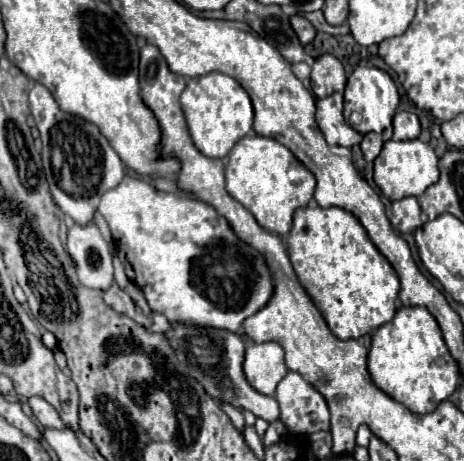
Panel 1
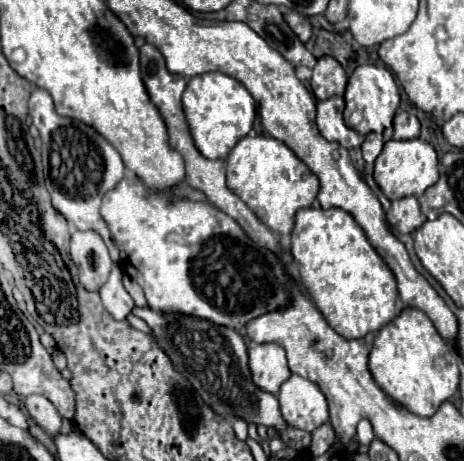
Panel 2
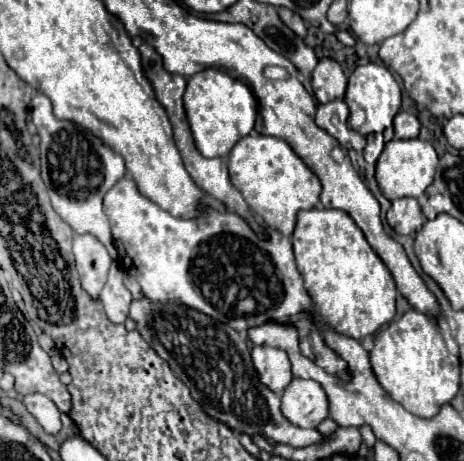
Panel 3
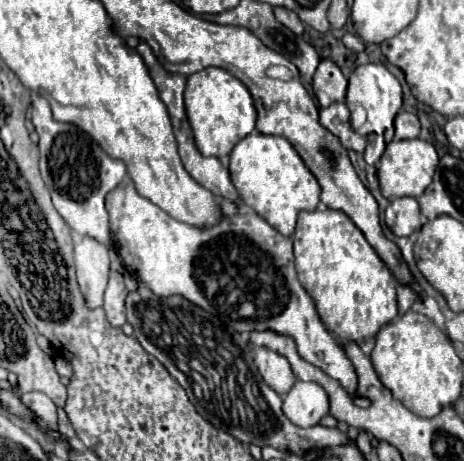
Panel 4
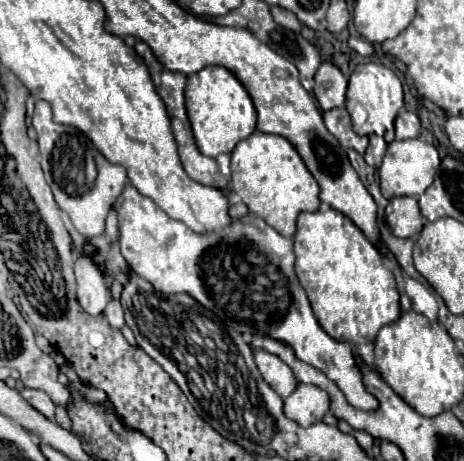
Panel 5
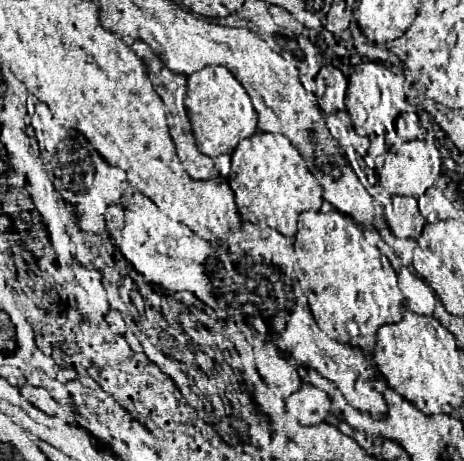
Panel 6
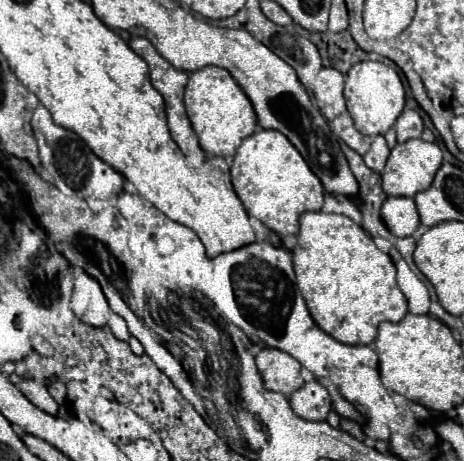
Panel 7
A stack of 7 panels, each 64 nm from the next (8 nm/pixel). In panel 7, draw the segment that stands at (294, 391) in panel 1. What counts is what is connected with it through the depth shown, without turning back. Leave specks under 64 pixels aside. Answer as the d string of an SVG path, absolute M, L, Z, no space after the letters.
M306 382L300 390L290 396L294 412L306 420L326 420L332 410L330 392L318 382Z

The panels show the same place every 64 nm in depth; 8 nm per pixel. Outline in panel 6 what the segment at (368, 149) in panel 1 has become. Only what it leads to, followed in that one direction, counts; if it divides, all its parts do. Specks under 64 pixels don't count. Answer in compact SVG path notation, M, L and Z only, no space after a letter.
M374 136L370 150L364 154L364 162L366 162L372 170L380 170L380 168L384 166L386 156L388 156L388 146L386 146L384 136Z

